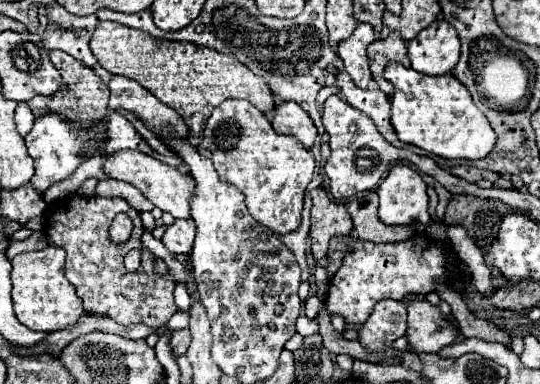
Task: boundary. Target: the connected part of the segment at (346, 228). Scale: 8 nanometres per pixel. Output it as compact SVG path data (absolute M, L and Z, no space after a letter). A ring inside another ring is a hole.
M316 188L312 194L312 254L314 258L322 258L328 252L328 240L332 236L348 236L352 234L352 218L342 202L330 198L324 188Z

